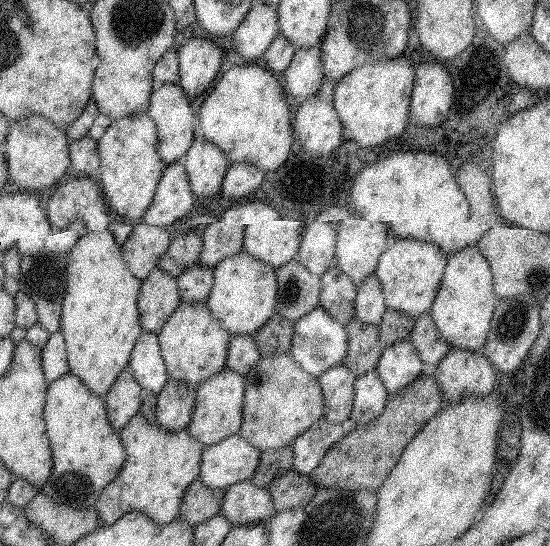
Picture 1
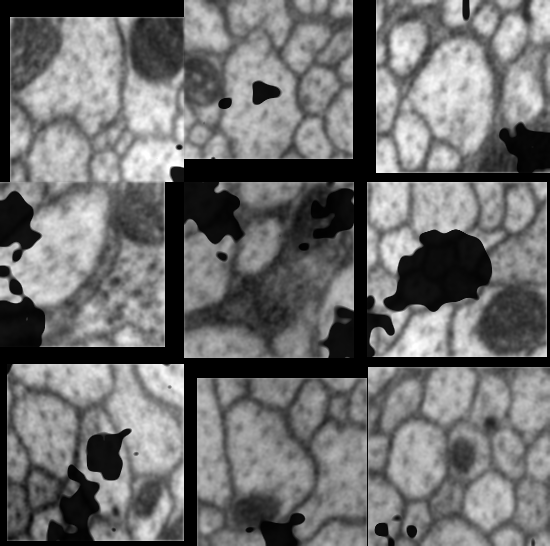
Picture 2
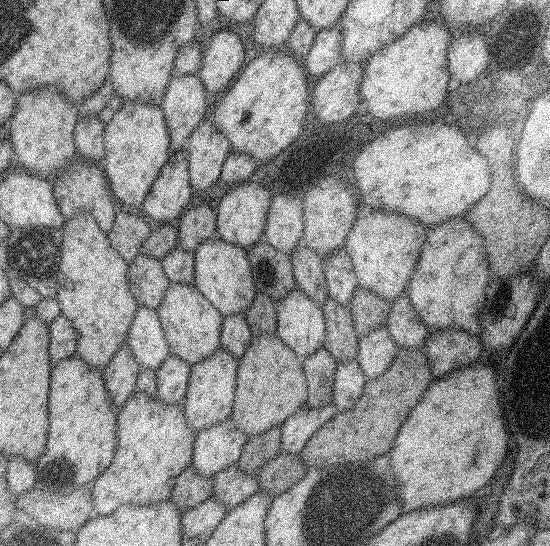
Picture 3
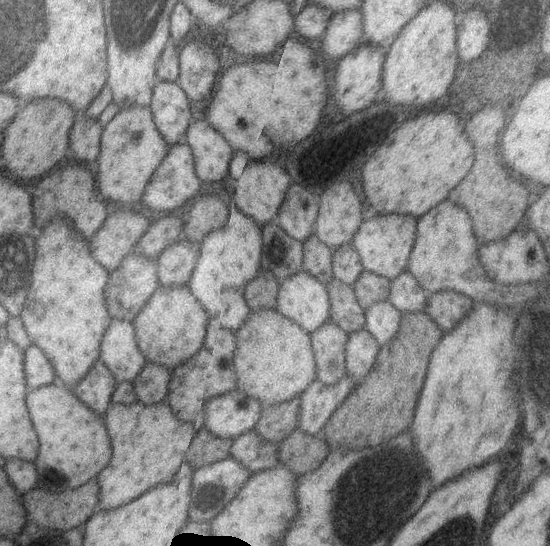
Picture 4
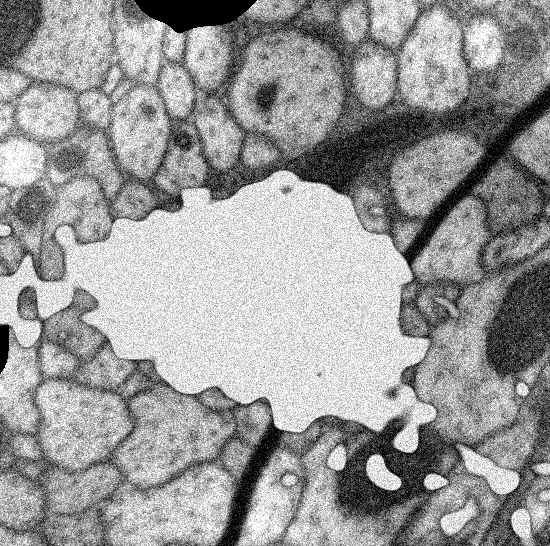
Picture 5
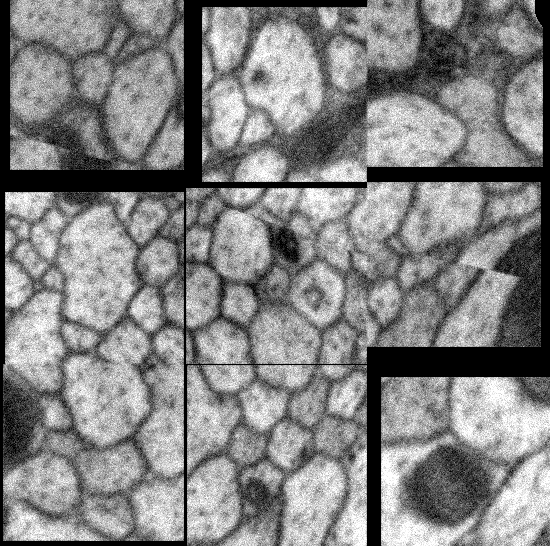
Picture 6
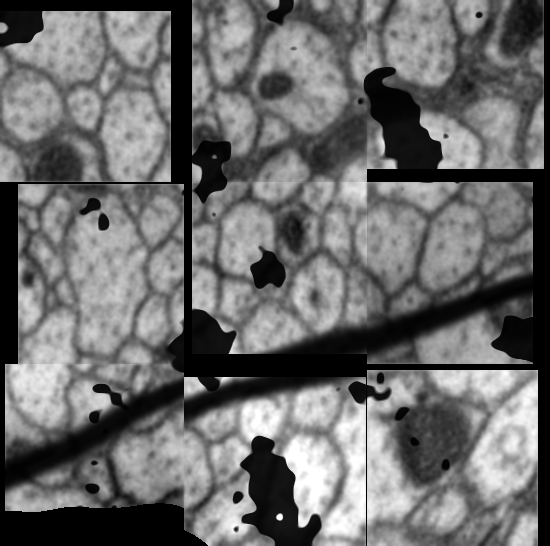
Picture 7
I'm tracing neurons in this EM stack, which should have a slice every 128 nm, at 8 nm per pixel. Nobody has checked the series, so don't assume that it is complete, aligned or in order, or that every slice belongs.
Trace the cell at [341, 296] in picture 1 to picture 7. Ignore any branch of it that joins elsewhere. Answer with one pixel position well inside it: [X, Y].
[336, 237]

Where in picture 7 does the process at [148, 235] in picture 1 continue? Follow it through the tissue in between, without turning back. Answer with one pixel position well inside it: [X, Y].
[155, 222]

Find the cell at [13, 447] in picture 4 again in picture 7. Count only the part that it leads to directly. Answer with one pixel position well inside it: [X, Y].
[37, 374]

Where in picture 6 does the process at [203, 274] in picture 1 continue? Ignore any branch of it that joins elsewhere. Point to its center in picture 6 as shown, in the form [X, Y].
[193, 245]

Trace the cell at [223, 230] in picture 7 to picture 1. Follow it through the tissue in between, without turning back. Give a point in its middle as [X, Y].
[244, 294]

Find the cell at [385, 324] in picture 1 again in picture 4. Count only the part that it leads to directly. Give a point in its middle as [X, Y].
[371, 288]

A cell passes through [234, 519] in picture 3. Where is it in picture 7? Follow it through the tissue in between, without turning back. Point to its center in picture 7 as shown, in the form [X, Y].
[305, 481]

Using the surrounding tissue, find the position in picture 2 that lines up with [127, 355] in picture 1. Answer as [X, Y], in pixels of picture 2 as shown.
[294, 144]

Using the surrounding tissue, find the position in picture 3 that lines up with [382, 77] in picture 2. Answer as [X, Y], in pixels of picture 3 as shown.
[188, 95]

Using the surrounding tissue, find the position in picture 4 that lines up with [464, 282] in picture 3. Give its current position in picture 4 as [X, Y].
[455, 261]

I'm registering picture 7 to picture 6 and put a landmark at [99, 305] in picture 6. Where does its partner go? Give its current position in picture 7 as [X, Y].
[108, 332]

